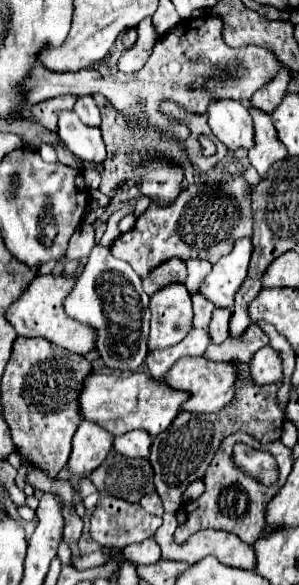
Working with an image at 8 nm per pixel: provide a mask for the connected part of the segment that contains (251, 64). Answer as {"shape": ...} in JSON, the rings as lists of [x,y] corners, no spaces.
{"shape":[[[198,16],[182,20],[172,30],[162,34],[154,46],[150,60],[140,72],[114,72],[110,76],[100,76],[96,70],[80,70],[76,74],[52,74],[36,64],[30,70],[28,78],[22,82],[22,96],[26,104],[38,104],[62,94],[82,96],[100,92],[128,120],[140,125],[151,124],[161,133],[164,131],[179,141],[185,141],[190,130],[162,113],[162,102],[172,100],[190,114],[202,114],[206,112],[212,98],[250,100],[250,96],[260,86],[264,86],[280,68],[282,64],[278,58],[260,46],[228,48],[222,42],[220,16]]]}

